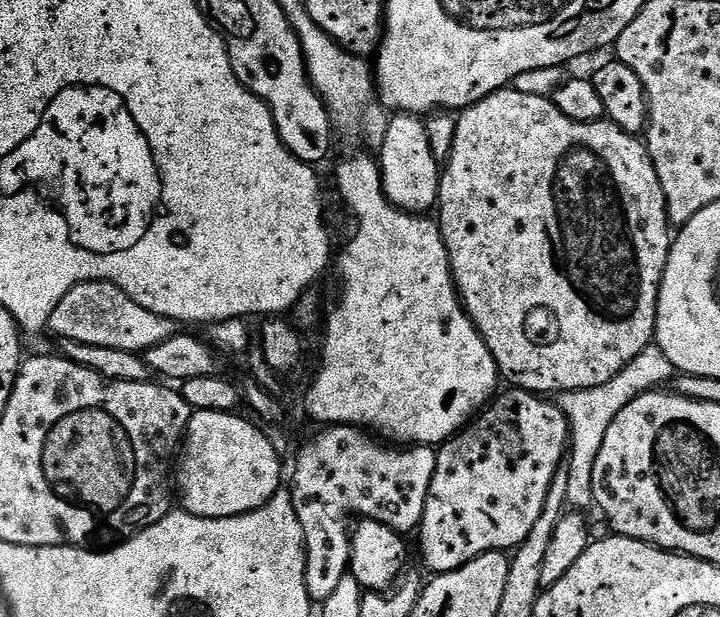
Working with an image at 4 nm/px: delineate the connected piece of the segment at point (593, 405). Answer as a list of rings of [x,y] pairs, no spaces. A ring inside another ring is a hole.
[[[650,346],[642,350],[642,354],[638,354],[638,358],[634,358],[634,362],[626,365],[617,376],[610,378],[610,382],[577,392],[559,393],[558,403],[568,420],[570,433],[570,460],[573,460],[573,464],[567,465],[566,494],[573,509],[585,510],[584,508],[593,507],[592,463],[598,458],[598,450],[602,450],[602,442],[606,438],[606,430],[610,430],[610,422],[614,422],[620,411],[630,402],[634,402],[634,398],[638,398],[643,392],[651,392],[667,385],[664,383],[668,379],[669,383],[673,376],[674,369],[670,358],[666,358],[660,348]]]

